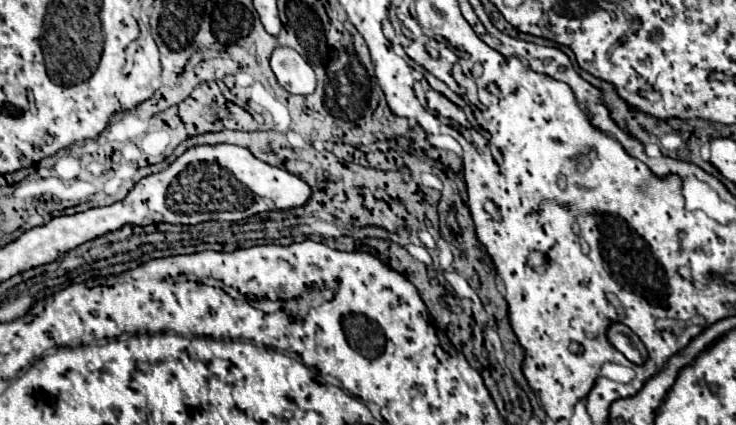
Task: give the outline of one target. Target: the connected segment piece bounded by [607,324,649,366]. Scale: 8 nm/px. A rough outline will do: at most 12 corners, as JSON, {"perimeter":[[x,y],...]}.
{"perimeter":[[623,324],[609,328],[613,344],[629,362],[649,358],[645,346]]}

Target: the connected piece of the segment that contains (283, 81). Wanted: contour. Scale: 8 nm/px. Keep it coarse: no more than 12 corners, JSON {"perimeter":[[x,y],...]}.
{"perimeter":[[277,46],[271,70],[291,94],[315,90],[313,68],[293,48]]}

